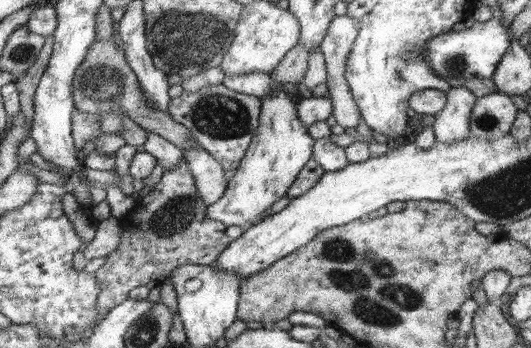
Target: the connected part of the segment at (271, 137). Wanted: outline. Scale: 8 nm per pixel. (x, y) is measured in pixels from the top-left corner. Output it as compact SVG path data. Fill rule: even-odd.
M274 82L268 96L262 98L260 126L240 166L230 173L226 192L218 202L207 207L208 218L222 221L226 226L252 227L275 202L285 198L299 172L313 158L316 140L297 117L296 98L290 98L292 94Z

